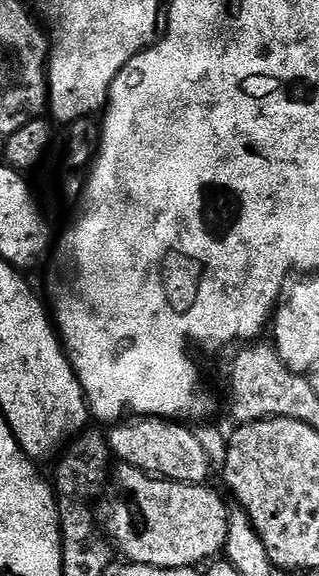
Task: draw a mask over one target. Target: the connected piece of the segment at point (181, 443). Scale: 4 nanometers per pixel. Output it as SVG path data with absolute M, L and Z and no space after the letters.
M141 417L136 421L121 421L107 431L109 449L121 458L122 464L138 467L139 470L162 479L173 479L176 483L204 484L211 470L207 449L199 445L196 430L181 421L170 421L156 417Z

